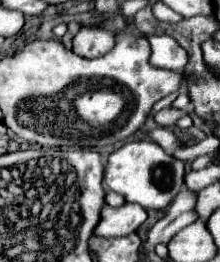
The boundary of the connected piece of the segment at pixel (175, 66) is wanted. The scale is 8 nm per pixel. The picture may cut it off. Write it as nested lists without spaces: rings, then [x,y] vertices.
[[[150,36],[148,38],[152,46],[152,56],[150,64],[158,68],[168,68],[168,70],[182,70],[188,64],[188,52],[176,44],[174,38],[170,36]]]

